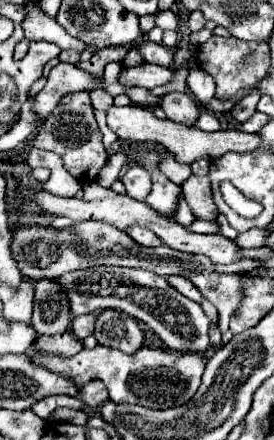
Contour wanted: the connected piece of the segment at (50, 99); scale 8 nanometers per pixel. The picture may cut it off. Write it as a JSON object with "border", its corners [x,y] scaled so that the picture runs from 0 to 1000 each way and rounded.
{"border":[[[219,141],[212,150],[197,150],[175,168],[175,186],[161,195],[161,205],[146,205],[131,214],[131,241],[124,255],[146,268],[168,268],[204,236],[219,236],[219,227],[263,209],[299,209],[299,205],[336,205],[350,195],[372,195],[380,177],[372,173],[336,173],[307,159],[292,159],[270,145],[234,145]]]}

